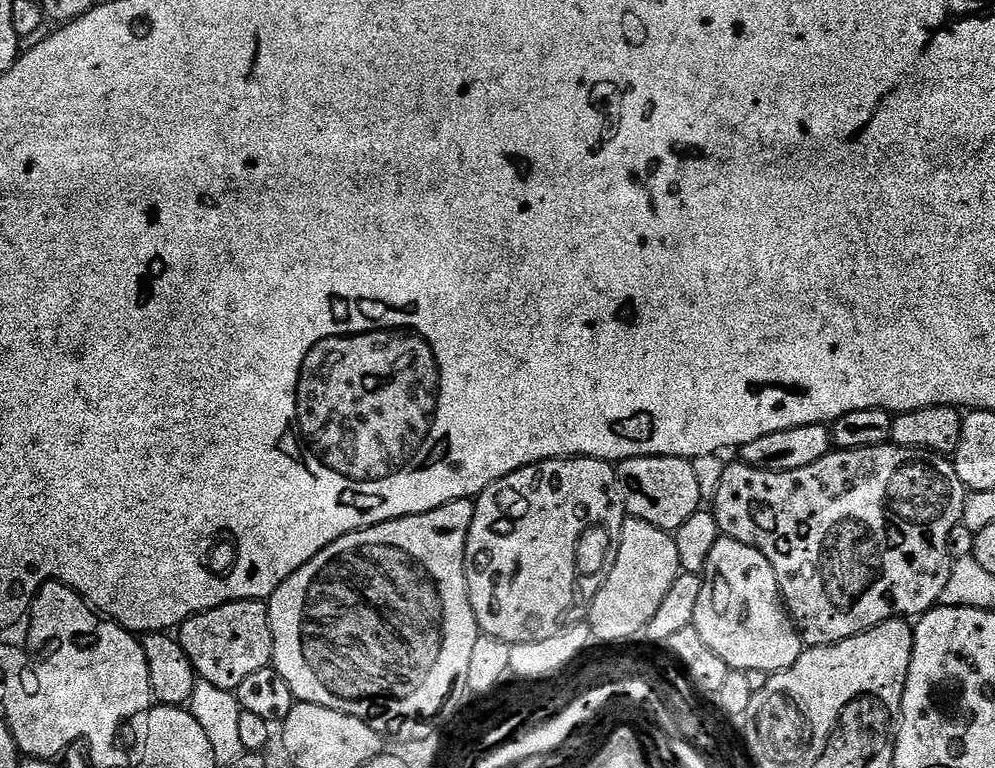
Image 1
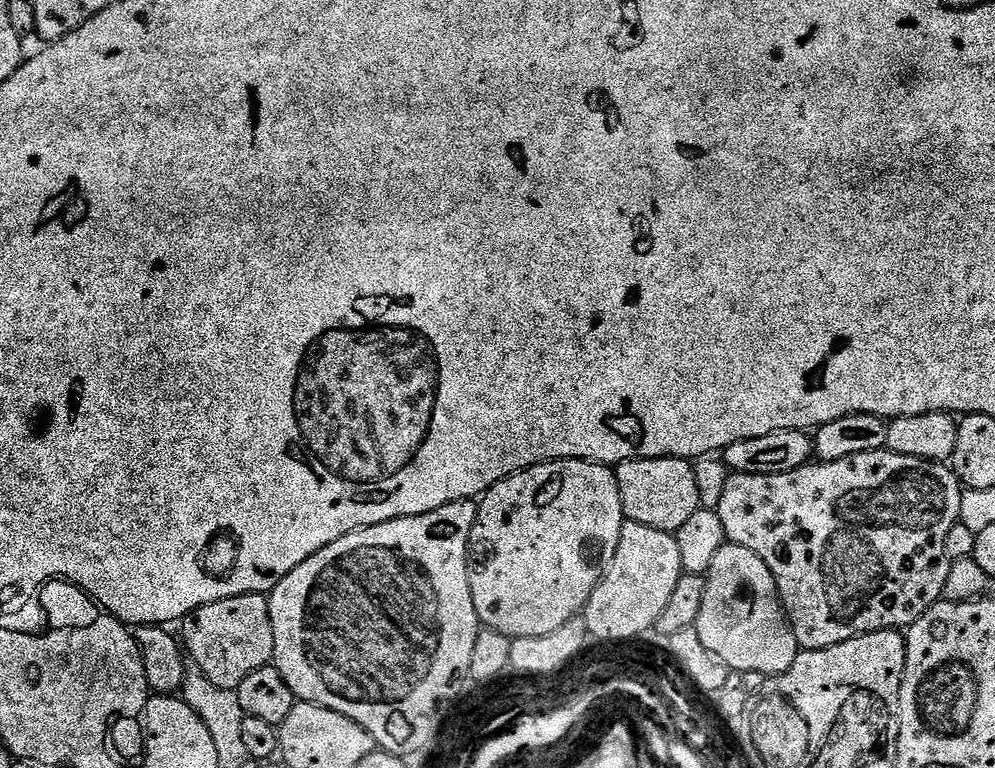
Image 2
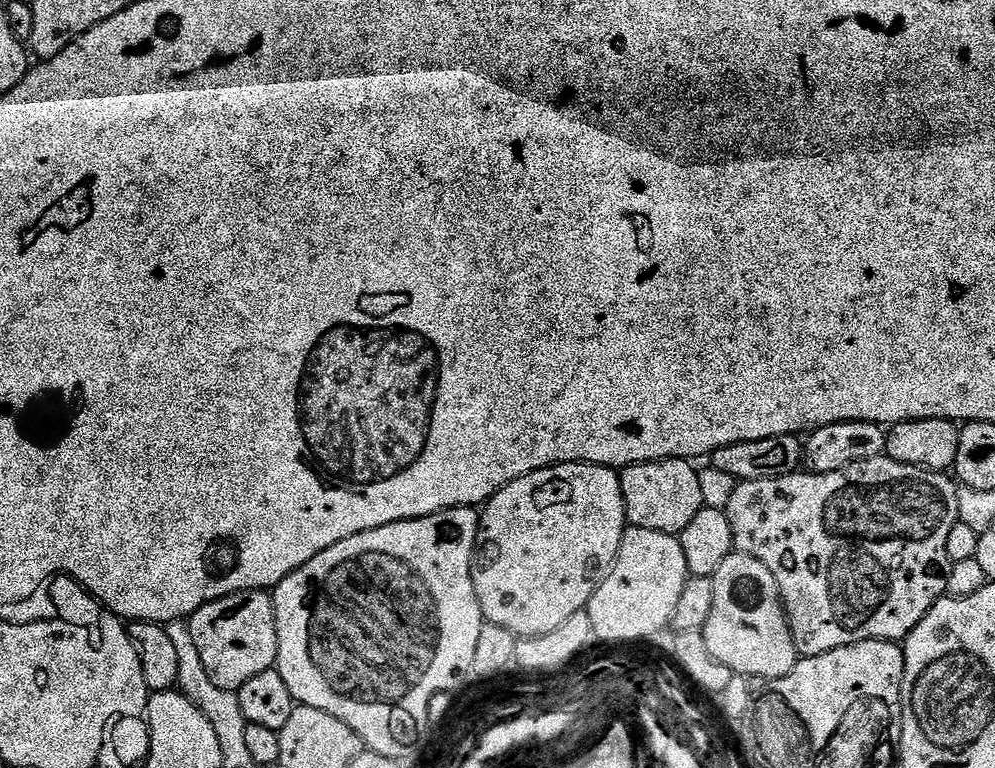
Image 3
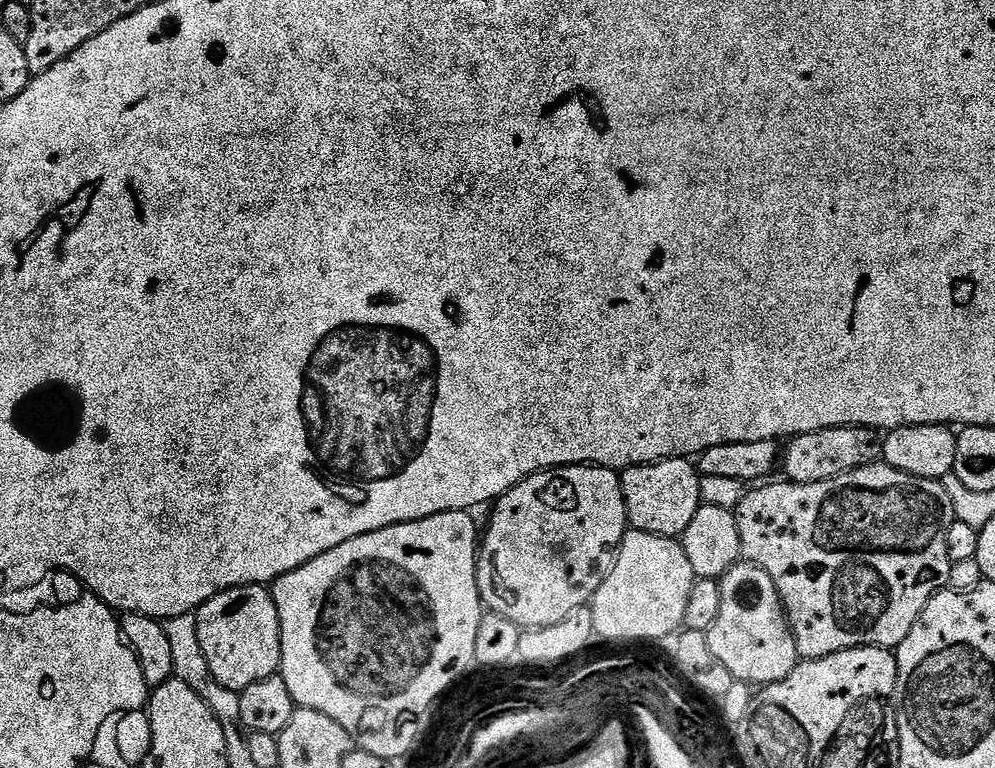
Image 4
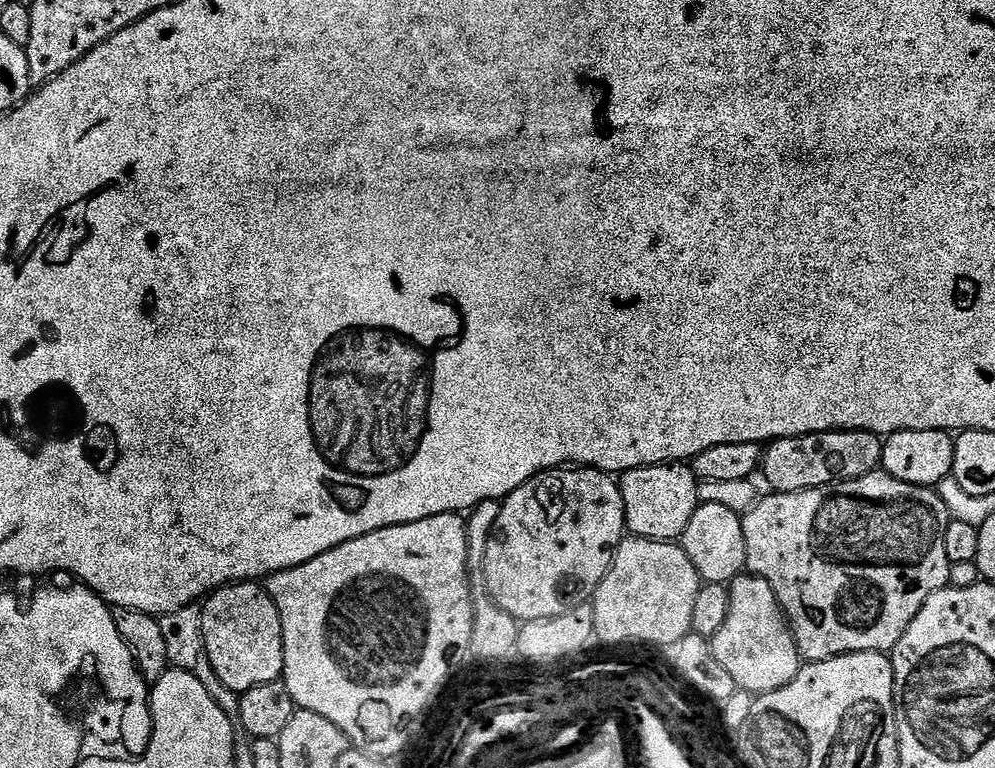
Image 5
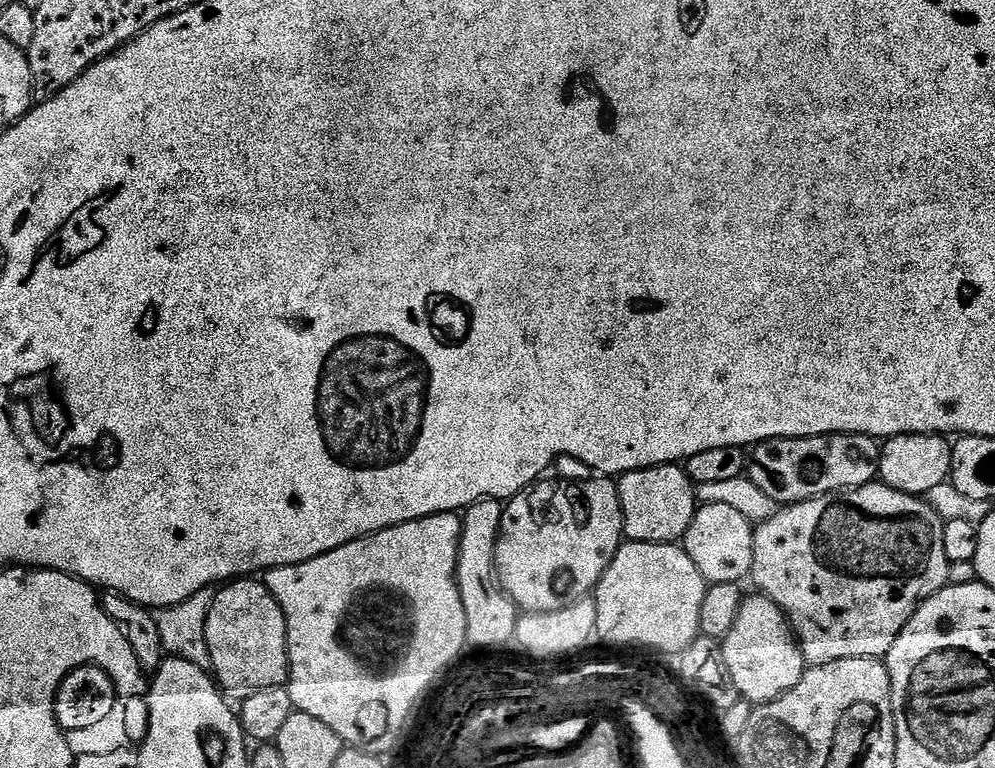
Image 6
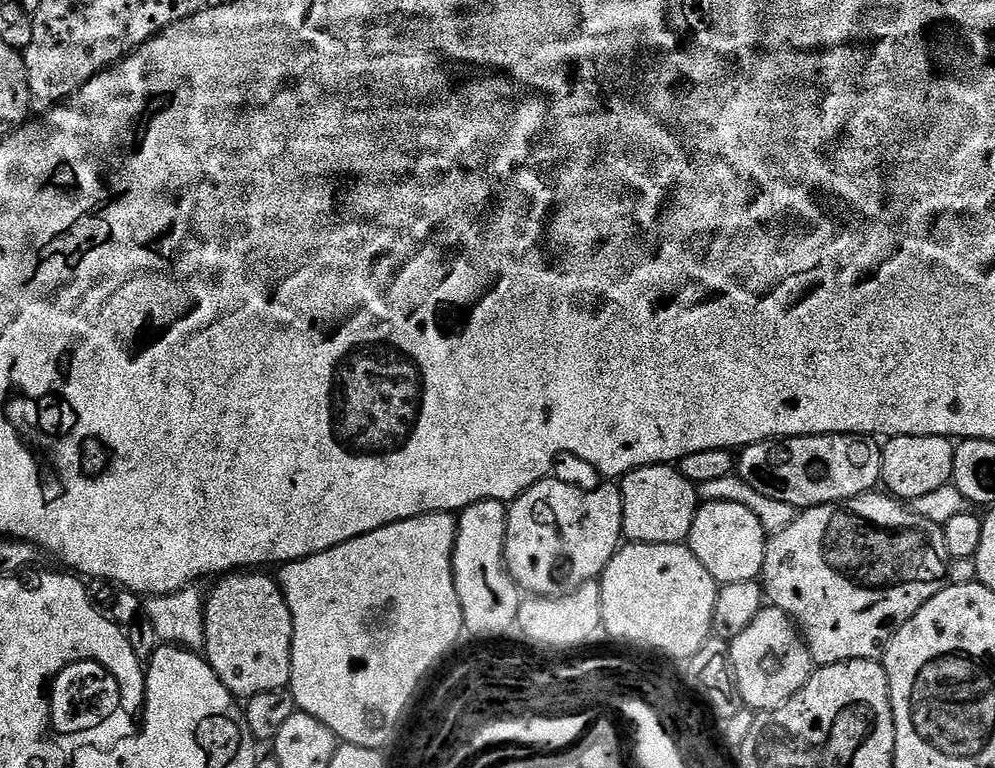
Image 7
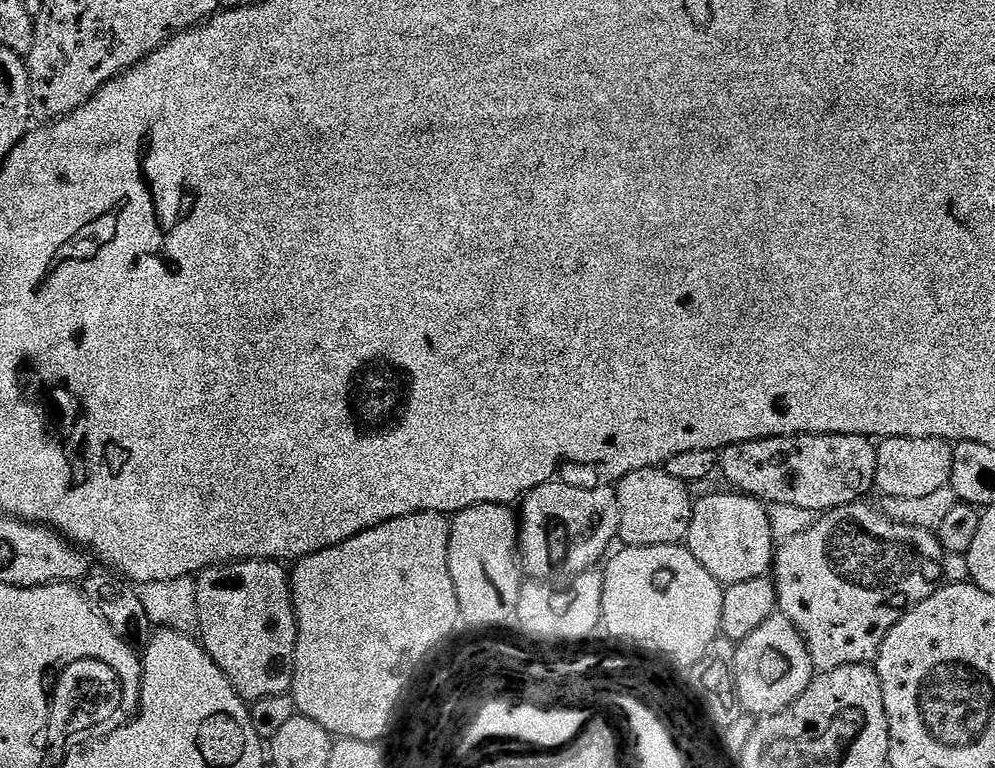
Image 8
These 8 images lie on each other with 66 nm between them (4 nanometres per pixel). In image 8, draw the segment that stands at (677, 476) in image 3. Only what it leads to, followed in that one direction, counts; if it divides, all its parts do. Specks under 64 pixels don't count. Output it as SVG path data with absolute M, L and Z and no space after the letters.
M663 467L643 468L626 474L615 485L620 511L621 545L630 548L666 546L687 541L694 497L689 485L678 478L670 478Z

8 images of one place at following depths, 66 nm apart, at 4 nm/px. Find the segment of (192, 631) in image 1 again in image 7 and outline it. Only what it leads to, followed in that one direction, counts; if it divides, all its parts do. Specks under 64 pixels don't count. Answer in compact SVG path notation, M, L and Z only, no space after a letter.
M248 570L243 574L228 574L219 581L220 585L207 593L204 606L205 644L208 664L218 678L237 698L254 694L266 694L266 690L282 690L292 682L292 615L284 592L275 579L260 576L259 571Z

